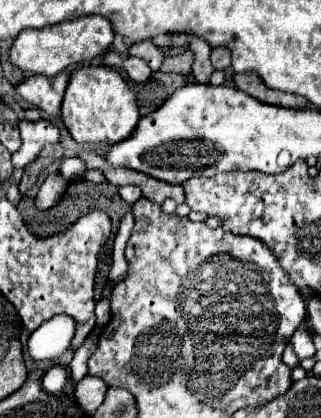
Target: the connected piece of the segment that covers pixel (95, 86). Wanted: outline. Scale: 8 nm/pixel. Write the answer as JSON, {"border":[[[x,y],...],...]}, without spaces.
{"border":[[[87,66],[71,72],[61,104],[61,118],[75,142],[115,144],[135,130],[135,124],[139,122],[139,108],[135,92],[117,70],[107,66]]]}

